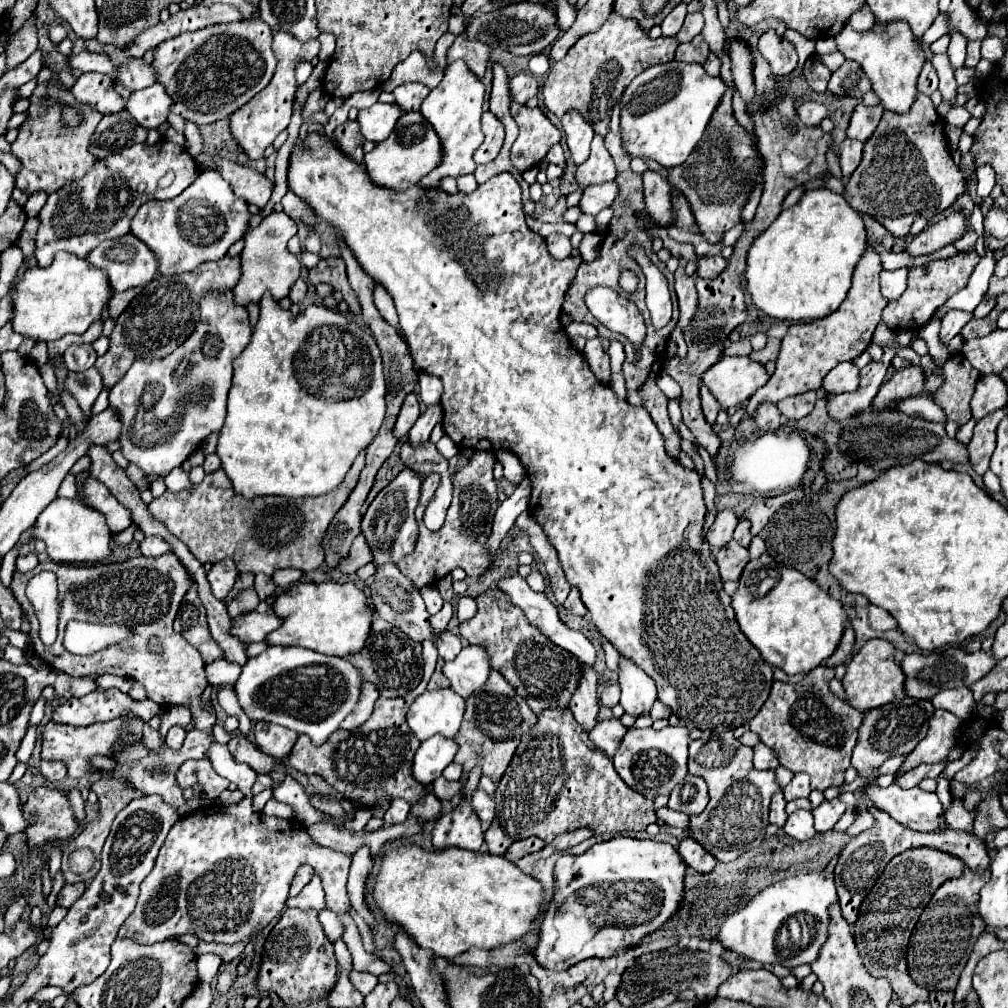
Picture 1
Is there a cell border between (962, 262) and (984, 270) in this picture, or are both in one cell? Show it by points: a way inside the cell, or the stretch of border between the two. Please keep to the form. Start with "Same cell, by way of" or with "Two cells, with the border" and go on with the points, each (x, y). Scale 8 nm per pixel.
Two cells, with the border (935, 317), (936, 310), (939, 310), (956, 292), (966, 287), (972, 272), (980, 263), (981, 258)

